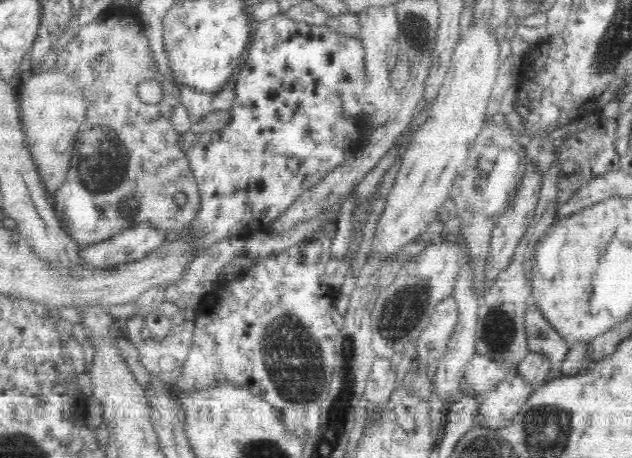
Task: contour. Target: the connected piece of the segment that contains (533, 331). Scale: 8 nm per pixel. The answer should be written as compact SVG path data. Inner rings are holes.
M529 301L524 315L524 332L528 353L538 354L550 360L550 366L558 369L559 363L568 353L570 344L543 317L539 306Z

